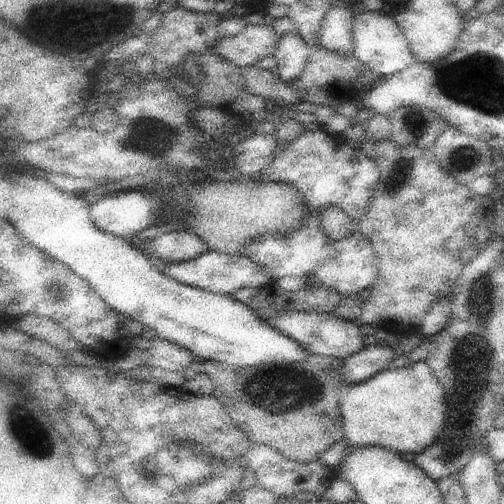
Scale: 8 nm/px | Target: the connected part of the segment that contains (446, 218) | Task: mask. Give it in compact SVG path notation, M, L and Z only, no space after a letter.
M390 139L376 141L375 148L373 158L380 170L380 182L368 206L368 214L361 217L360 230L370 238L380 270L357 323L370 324L377 330L393 322L406 328L418 328L434 300L452 300L452 288L456 286L464 266L478 254L480 248L475 230L484 220L490 200L460 184L440 166L436 155L427 148L414 145L398 148L398 144Z

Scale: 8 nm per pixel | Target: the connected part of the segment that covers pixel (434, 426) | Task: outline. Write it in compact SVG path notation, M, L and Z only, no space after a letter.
M426 361L386 369L362 384L346 387L340 410L350 447L382 446L402 454L420 454L430 448L444 433L448 418L446 392Z

